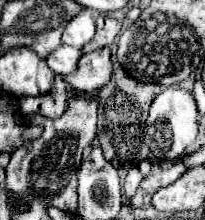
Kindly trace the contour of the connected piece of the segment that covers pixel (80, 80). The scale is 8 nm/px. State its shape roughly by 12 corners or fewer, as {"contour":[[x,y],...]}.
{"contour":[[109,48],[83,54],[67,88],[101,90],[113,76]]}

